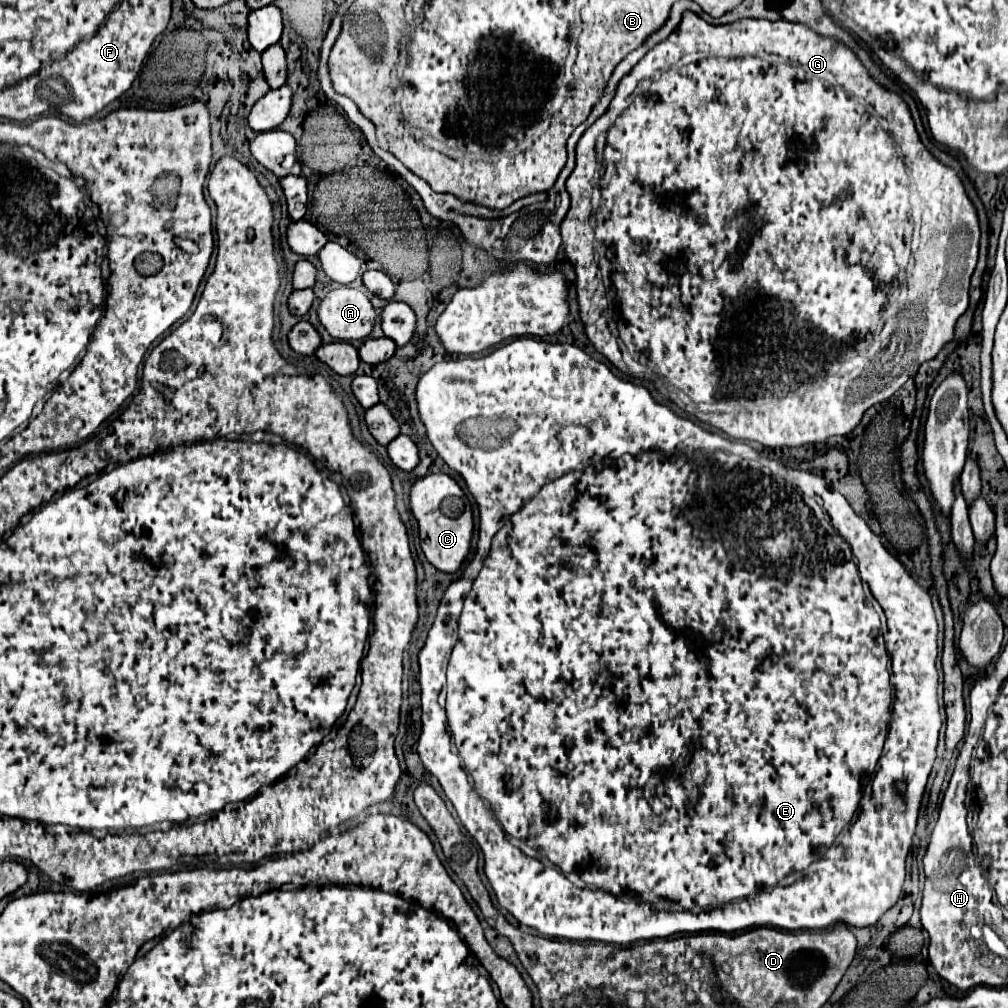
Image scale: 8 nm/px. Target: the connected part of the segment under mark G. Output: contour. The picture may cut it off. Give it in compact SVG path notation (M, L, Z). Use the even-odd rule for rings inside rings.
M686 11L686 13L684 13L684 15L682 15L682 23L680 23L680 25L678 25L678 29L676 29L676 31L674 31L674 33L672 33L672 35L670 35L670 37L668 37L668 39L666 39L666 41L662 41L662 43L660 43L660 45L656 45L656 47L654 47L654 49L652 49L652 51L648 51L648 53L646 53L646 57L644 57L644 59L642 59L642 61L640 61L640 63L638 63L638 65L636 65L636 67L634 67L634 69L632 69L632 73L630 73L630 75L628 75L628 77L624 77L624 79L622 79L622 81L620 81L620 85L618 85L618 91L616 91L616 95L615 95L615 96L614 96L614 99L612 99L612 101L611 101L611 103L610 103L610 105L609 105L609 107L608 107L608 110L607 110L607 111L606 111L606 112L605 112L605 113L604 113L604 114L603 114L603 115L602 115L602 116L601 116L601 117L600 117L600 118L599 118L599 119L597 119L597 120L596 120L596 123L592 123L592 125L590 125L590 127L588 127L588 129L586 129L586 131L584 131L584 135L582 135L582 137L580 137L580 141L578 141L578 147L576 147L576 169L574 169L574 171L572 171L572 175L570 175L570 177L568 177L568 181L566 181L566 189L568 189L568 193L570 193L570 199L572 199L572 205L570 205L570 211L568 211L568 215L566 215L566 217L564 217L564 221L562 221L562 241L564 241L564 253L566 253L566 257L568 257L568 261L570 261L570 263L572 263L572 265L574 265L574 269L576 269L576 293L578 293L578 303L580 303L580 315L582 315L582 321L584 321L584 325L586 325L586 335L588 335L588 339L590 339L590 341L592 341L592 343L594 343L594 347L596 347L596 349L598 349L598 351L600 351L600 353L602 353L602 355L606 355L606 357L608 357L608 359L610 359L610 363L612 363L612 365L614 365L614 367L618 367L618 371L620 371L620 372L621 372L621 373L624 373L624 374L627 374L627 373L628 373L628 369L627 369L627 366L626 366L626 364L625 364L625 363L624 363L624 362L623 362L623 358L622 358L622 351L621 351L621 349L620 349L620 345L619 345L619 342L618 342L618 335L620 335L620 339L622 339L622 341L624 341L624 343L626 343L626 347L628 347L628 351L630 351L630 353L632 353L632 357L634 357L634 359L636 359L636 361L640 361L640 363L642 363L642 365L646 365L646 367L650 367L650 369L652 369L652 371L656 371L656 373L660 373L660 375L662 375L662 377L666 377L666 392L665 392L665 393L666 393L666 394L664 394L664 395L666 395L666 396L665 396L665 397L667 397L667 398L668 398L668 395L669 395L669 399L670 399L670 400L671 400L671 401L672 401L672 402L673 402L673 403L675 403L675 404L676 404L676 405L677 405L677 406L678 406L678 407L679 407L679 408L680 408L680 409L681 409L681 410L683 410L683 411L685 411L685 412L686 412L686 413L688 413L688 414L689 414L689 415L691 415L691 416L692 416L692 415L693 415L693 416L694 416L694 417L696 417L696 418L697 418L697 419L698 419L698 420L699 420L699 421L701 421L701 422L702 422L702 423L704 423L704 424L707 424L707 425L708 425L708 426L710 426L710 427L712 427L712 428L714 428L714 429L715 429L715 428L716 428L716 433L721 433L721 434L722 434L722 436L723 436L723 437L726 437L726 439L727 439L727 435L726 435L726 433L728 433L728 435L730 435L730 437L734 437L734 439L746 439L746 441L756 441L756 443L762 443L762 445L764 445L764 447L800 447L800 445L806 445L806 443L818 443L818 441L824 441L824 439L828 439L828 437L834 437L834 435L846 435L846 433L850 433L850 431L852 431L852 429L854 429L854 427L856 427L856 425L858 425L858 423L860 423L860 419L862 419L862 415L864 415L864 411L866 411L866 409L868 409L868 407L872 407L872 405L876 405L876 403L882 403L882 401L886 401L886 399L888 399L888 397L890 397L890 395L894 395L894 393L896 393L896 391L898 391L898 389L900 389L900 387L902 387L902 385L904 385L904 383L906 383L906 381L908 381L908 379L910 379L910 377L914 377L914 375L916 375L916 371L918 371L918 367L920 367L920 363L924 363L924 361L930 361L930 359L934 359L934 357L936 357L936 355L938 355L938 351L940 351L940 349L942 349L942 347L944 347L944 345L946 345L946 343L948 343L948 341L950 341L950 339L952 339L952 337L954 337L954 325L956 325L956 323L954 323L954 321L956 321L956 319L958 319L958 317L960 317L960 315L962 315L962 313L964 313L964 311L966 311L966 309L968 309L968 285L970 285L970 277L972 277L972 271L974 271L974 267L976 267L976 261L978 261L978 241L980 241L980 231L978 231L978 217L976 217L976 209L974 209L974 205L972 205L972 201L970 201L970 199L968 199L968 195L966 195L966 191L964 191L964 185L962 185L962 181L960 181L960 179L958 179L958 175L956 175L956 171L952 171L952 169L950 169L950 167L946 167L946 165L942 165L942 163L940 163L940 161L938 161L938 159L934 159L934 157L932 157L932 155L930 155L930 153L928 153L928 149L926 149L926 147L924 147L924 145L922 145L922 141L920 141L920 137L918 137L918 133L916 133L916 129L914 129L914 121L912 121L912 115L910 115L910 111L908 111L908 105L906 105L906 103L904 103L904 101L902 101L902 99L900 99L900 97L898 97L898 95L896 95L896 93L892 93L892 91L886 91L886 89L882 89L882 87L880 87L880 85L878 85L878 83L874 83L874 79L872 79L872 77L870 77L870 75L868 75L868 73L866 73L866 69L864 69L864 67L862 67L862 65L860 65L860 61L858 61L858 57L856 57L856 55L854 55L854 53L852 53L852 51L850 51L850 49L848 49L848 47L846 47L846 45L842 45L842 43L838 43L838 41L834 41L834 39L828 39L828 37L818 37L818 35L816 35L816 33L810 33L810 29L806 29L806 27L804 27L804 25L798 25L798 23L788 23L788 21L768 21L768 19L738 19L738 21L732 21L732 23L726 23L726 25L710 25L710 23L706 23L706 21L704 21L704 19L702 19L702 17L698 17L698 15L696 15L696 13L692 13L692 11ZM606 129L608 129L608 135L606 135L606 149L604 149L604 165L602 165L602 171L600 171L600 191L602 191L602 203L600 203L600 207L598 207L598 213L596 213L596 221L598 221L598 227L596 227L596 241L594 241L594 227L592 227L592 225L590 225L590 221L592 221L592 219L590 219L590 217L592 217L592 191L594 191L594 188L595 188L595 184L596 184L596 182L595 182L595 180L596 180L596 178L597 178L597 180L598 180L598 176L597 176L597 175L596 175L596 174L597 174L597 169L598 169L598 163L597 163L597 162L596 162L596 139L598 139L598 137L600 137L600 135L602 135L602 133L606 133ZM592 241L594 241L594 249L596 249L596 253L598 253L598 257L600 257L600 271L602 271L602 279L604 279L604 284L603 284L603 282L602 282L602 281L598 281L598 271L599 271L599 269L598 269L598 265L596 265L596 261L594 261L594 255L592 255Z

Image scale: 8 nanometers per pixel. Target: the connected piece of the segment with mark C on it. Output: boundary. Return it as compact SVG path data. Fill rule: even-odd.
M436 473L436 475L428 475L424 479L418 479L412 485L410 491L410 509L418 521L418 529L420 529L420 547L426 555L426 559L442 573L456 573L464 559L470 553L470 543L472 543L472 533L474 533L474 521L472 521L472 510L469 503L465 505L464 511L458 519L450 519L446 515L442 515L440 511L440 503L442 499L456 495L456 497L466 497L464 491L460 489L460 485L444 473Z

